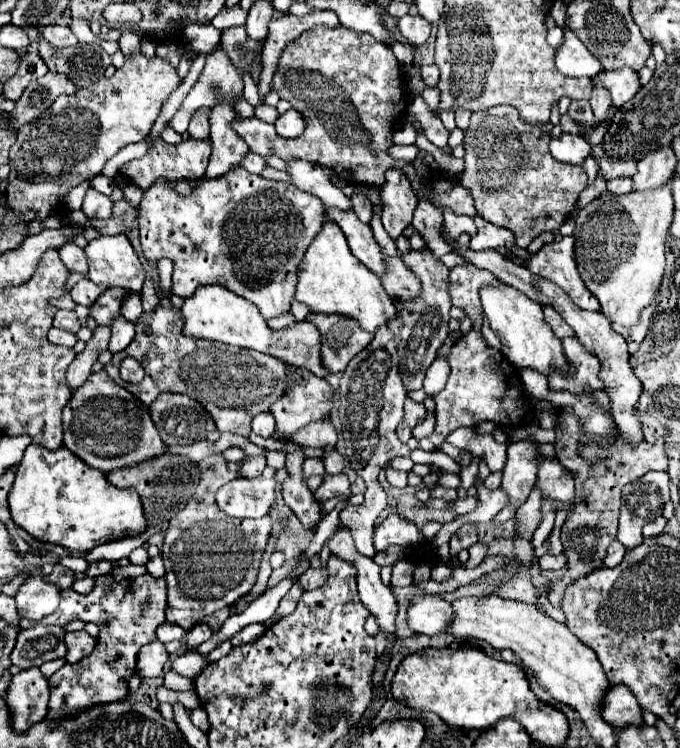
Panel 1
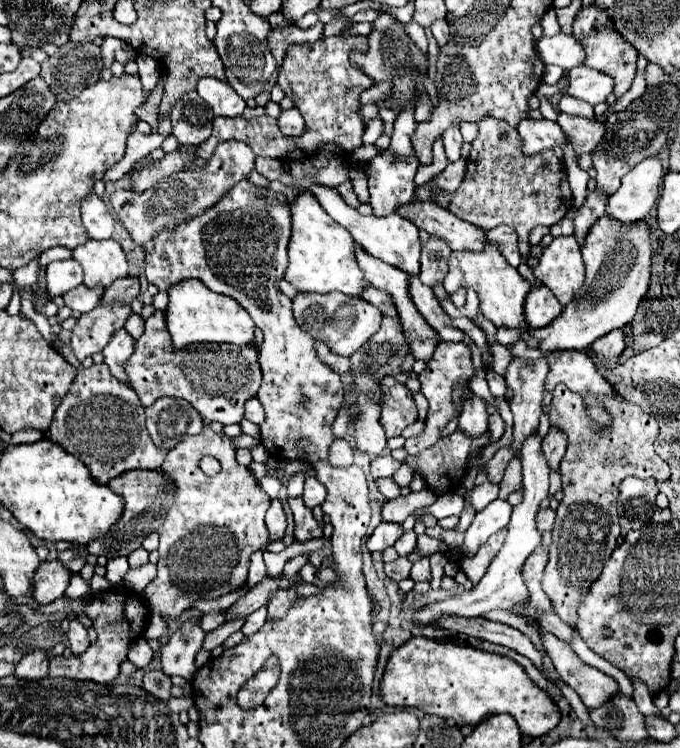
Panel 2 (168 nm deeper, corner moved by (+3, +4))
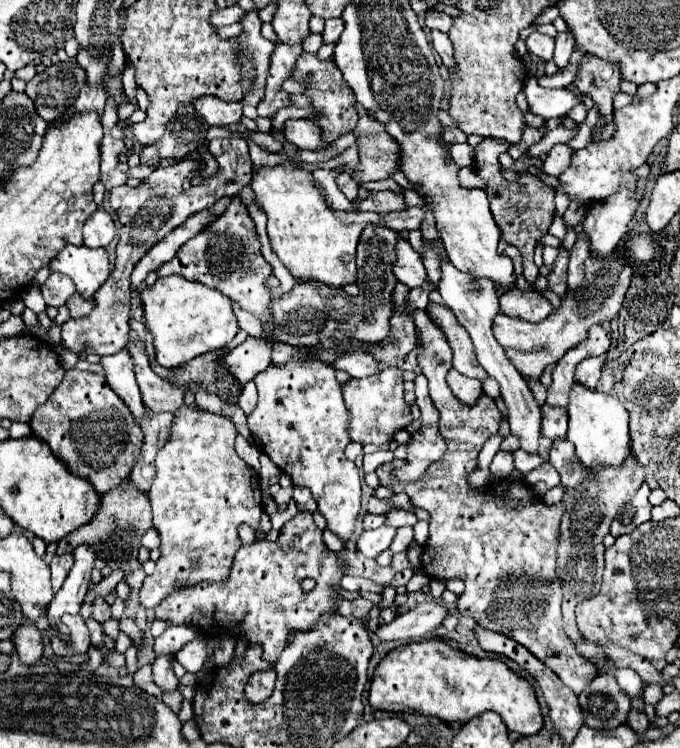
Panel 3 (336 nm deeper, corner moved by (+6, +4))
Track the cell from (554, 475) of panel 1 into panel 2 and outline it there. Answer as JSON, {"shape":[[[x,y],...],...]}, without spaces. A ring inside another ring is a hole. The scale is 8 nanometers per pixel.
{"shape":[[[551,427],[549,433],[543,437],[543,453],[545,453],[545,457],[553,469],[559,467],[561,455],[565,453],[565,445],[567,445],[565,433],[557,431],[557,427]]]}

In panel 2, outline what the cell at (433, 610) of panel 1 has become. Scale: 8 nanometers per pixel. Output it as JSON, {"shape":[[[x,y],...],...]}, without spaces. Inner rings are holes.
{"shape":[[[447,615],[441,617],[433,627],[443,627],[443,629],[455,629],[457,633],[465,633],[467,637],[477,637],[489,643],[497,643],[503,647],[509,647],[521,655],[525,655],[539,671],[543,671],[543,655],[537,651],[537,647],[529,641],[529,637],[509,625],[487,621],[481,617],[455,617]]]}

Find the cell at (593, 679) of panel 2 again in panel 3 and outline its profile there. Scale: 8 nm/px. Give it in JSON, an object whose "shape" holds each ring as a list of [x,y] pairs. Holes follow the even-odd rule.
{"shape":[[[396,283],[394,287],[394,309],[408,313],[412,321],[418,327],[418,367],[428,379],[428,389],[430,397],[440,411],[440,433],[448,443],[448,449],[444,457],[436,463],[432,463],[424,477],[416,483],[400,483],[394,477],[394,471],[400,469],[406,460],[394,459],[391,463],[380,466],[376,473],[380,485],[390,487],[394,491],[400,491],[400,487],[408,493],[412,503],[416,507],[422,507],[430,513],[430,537],[426,541],[424,553],[422,553],[422,569],[430,577],[438,579],[462,579],[466,583],[464,593],[458,597],[458,611],[460,615],[474,617],[478,625],[498,631],[504,635],[510,635],[514,641],[522,643],[532,655],[536,655],[544,665],[548,665],[566,687],[570,687],[576,695],[580,695],[598,675],[594,665],[584,661],[582,655],[578,655],[574,643],[566,637],[562,631],[562,613],[560,613],[560,603],[562,603],[562,583],[556,575],[556,537],[558,537],[558,527],[560,527],[560,517],[562,517],[562,503],[558,505],[544,505],[540,499],[536,499],[534,491],[530,485],[524,481],[510,483],[510,481],[500,481],[498,485],[490,485],[488,491],[472,491],[468,487],[468,475],[476,469],[478,453],[482,445],[498,433],[498,427],[502,423],[502,413],[498,411],[494,399],[482,395],[482,401],[478,401],[474,407],[462,407],[458,403],[446,383],[446,375],[452,369],[452,351],[450,345],[444,337],[444,333],[434,325],[434,321],[428,317],[426,311],[412,309],[408,305],[408,293],[410,289],[404,283]]]}

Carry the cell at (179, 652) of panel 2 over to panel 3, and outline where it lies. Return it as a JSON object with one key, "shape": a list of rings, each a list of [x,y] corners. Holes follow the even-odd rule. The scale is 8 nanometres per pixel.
{"shape":[[[162,653],[156,655],[156,661],[152,663],[154,683],[158,683],[162,691],[174,691],[178,687],[178,679],[172,671],[172,661],[174,661],[174,653]]]}

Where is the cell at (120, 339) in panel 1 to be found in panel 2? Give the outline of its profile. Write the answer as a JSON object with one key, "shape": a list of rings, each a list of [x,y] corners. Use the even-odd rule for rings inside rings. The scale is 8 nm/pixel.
{"shape":[[[119,329],[113,335],[111,343],[103,349],[105,365],[109,367],[109,371],[113,373],[113,377],[119,379],[125,385],[129,385],[129,379],[127,379],[127,373],[125,373],[125,367],[123,365],[133,355],[133,349],[135,349],[135,343],[133,343],[131,335],[125,329]]]}

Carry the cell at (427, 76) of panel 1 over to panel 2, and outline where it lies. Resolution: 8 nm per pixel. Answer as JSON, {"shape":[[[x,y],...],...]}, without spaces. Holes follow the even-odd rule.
{"shape":[[[425,95],[421,101],[417,104],[415,110],[415,120],[417,122],[424,122],[429,120],[429,116],[431,115],[431,111],[433,109],[432,101],[429,95]]]}

